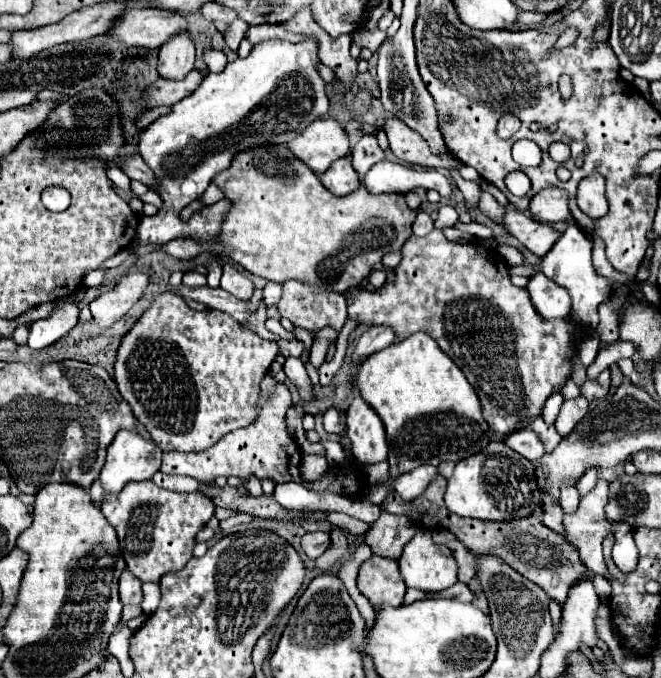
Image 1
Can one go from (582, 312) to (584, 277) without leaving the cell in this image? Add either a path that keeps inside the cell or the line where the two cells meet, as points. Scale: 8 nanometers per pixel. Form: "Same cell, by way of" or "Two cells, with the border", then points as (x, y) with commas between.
Same cell, by way of (584, 302)

